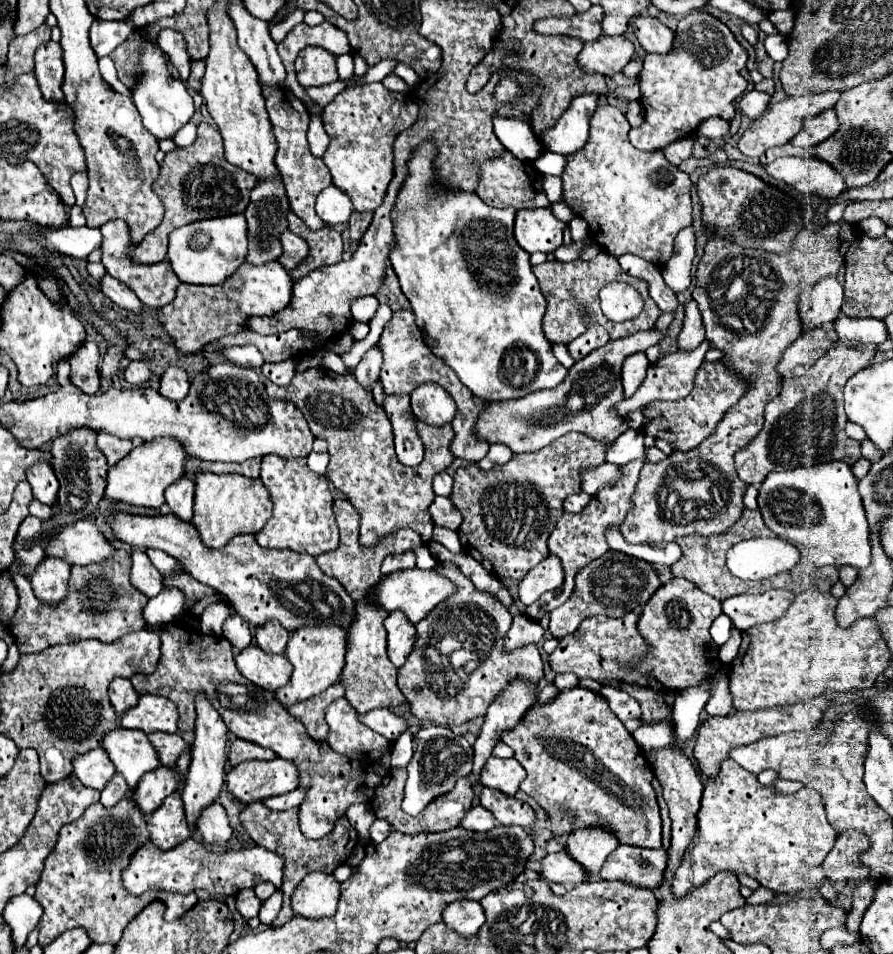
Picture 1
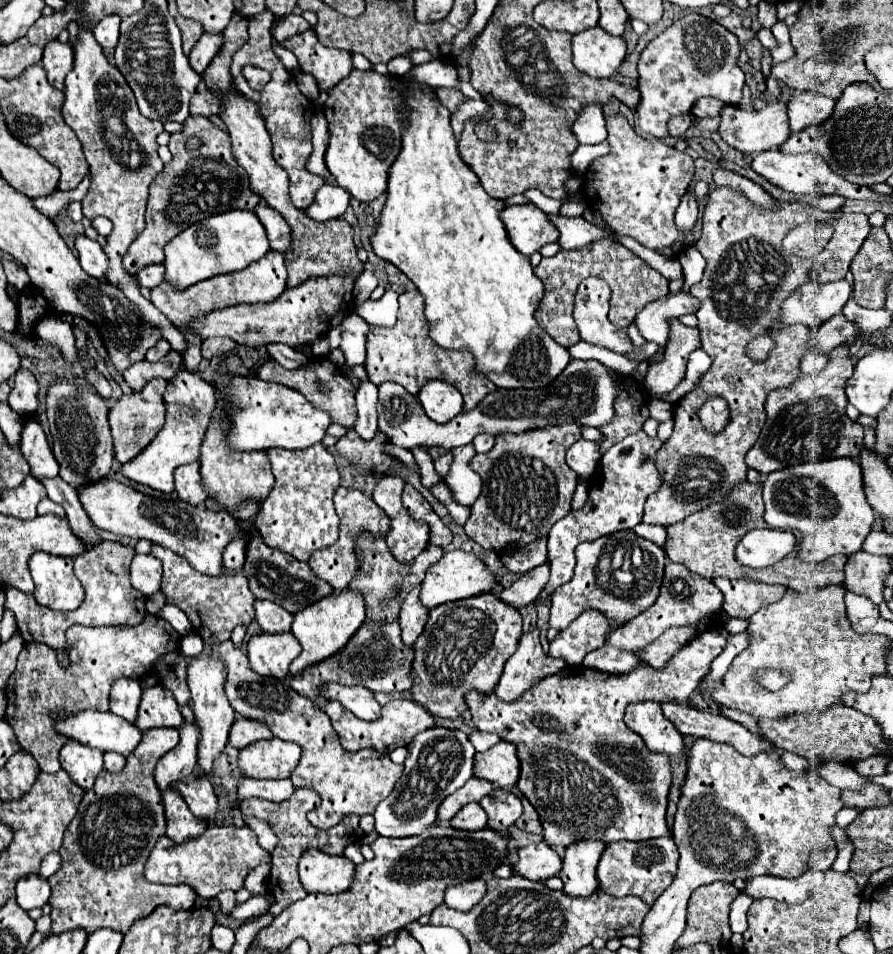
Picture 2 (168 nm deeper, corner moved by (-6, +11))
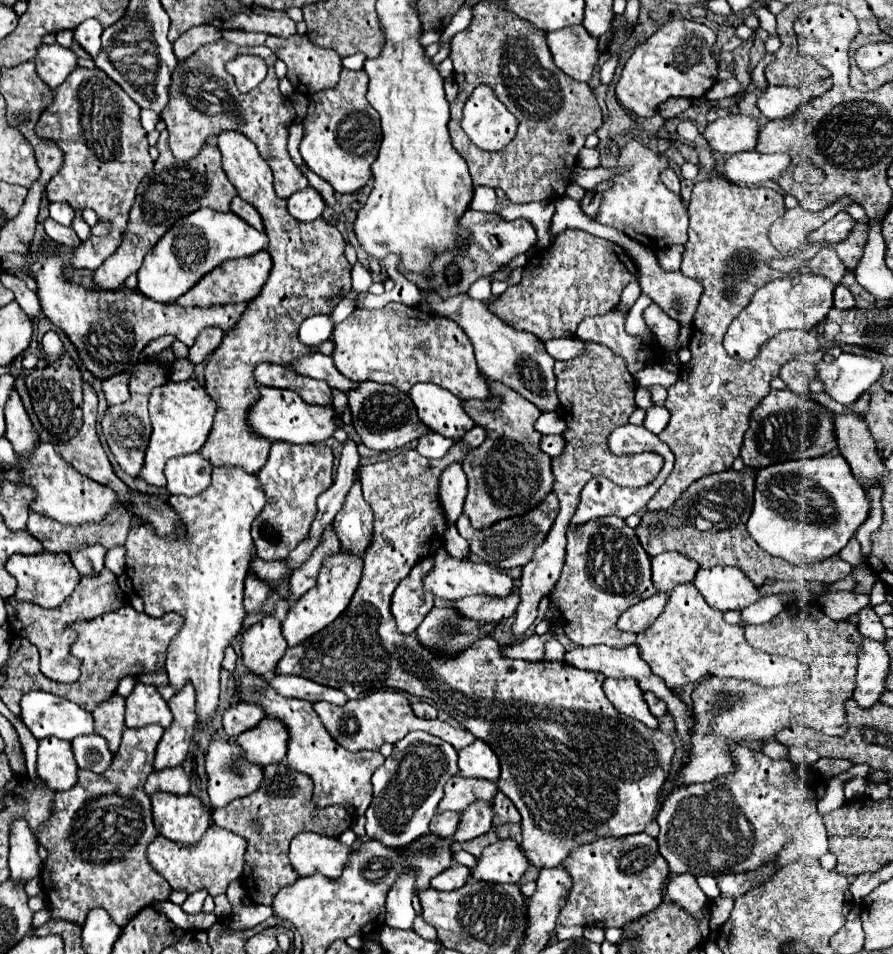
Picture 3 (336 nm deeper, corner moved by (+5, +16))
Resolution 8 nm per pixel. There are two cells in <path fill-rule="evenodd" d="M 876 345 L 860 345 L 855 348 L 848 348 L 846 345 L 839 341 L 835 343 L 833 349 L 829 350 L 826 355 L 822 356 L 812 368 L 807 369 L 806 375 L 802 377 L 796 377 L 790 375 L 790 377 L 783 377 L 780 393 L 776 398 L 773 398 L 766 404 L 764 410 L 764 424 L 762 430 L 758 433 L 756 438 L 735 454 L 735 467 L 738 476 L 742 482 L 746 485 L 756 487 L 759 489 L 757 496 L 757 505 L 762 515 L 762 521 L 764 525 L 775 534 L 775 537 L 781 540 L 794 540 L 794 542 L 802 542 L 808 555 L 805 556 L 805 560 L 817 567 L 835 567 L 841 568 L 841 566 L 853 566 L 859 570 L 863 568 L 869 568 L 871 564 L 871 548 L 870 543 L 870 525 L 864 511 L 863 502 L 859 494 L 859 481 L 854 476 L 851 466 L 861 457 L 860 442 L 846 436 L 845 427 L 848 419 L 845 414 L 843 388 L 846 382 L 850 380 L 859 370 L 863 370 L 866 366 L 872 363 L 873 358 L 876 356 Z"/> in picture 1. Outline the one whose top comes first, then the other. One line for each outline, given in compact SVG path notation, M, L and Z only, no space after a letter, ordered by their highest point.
M838 341L833 349L814 363L812 368L807 369L806 375L783 377L780 393L766 404L762 430L748 446L735 454L735 467L740 480L746 485L759 489L770 472L783 472L832 461L842 461L850 467L853 466L861 457L861 448L860 442L846 436L844 430L848 419L844 408L843 388L859 370L863 370L872 363L876 353L876 345L848 348Z
M832 461L770 472L759 486L757 505L764 525L775 537L802 542L808 552L805 560L814 566L869 568L870 525L859 494L859 481L846 462Z

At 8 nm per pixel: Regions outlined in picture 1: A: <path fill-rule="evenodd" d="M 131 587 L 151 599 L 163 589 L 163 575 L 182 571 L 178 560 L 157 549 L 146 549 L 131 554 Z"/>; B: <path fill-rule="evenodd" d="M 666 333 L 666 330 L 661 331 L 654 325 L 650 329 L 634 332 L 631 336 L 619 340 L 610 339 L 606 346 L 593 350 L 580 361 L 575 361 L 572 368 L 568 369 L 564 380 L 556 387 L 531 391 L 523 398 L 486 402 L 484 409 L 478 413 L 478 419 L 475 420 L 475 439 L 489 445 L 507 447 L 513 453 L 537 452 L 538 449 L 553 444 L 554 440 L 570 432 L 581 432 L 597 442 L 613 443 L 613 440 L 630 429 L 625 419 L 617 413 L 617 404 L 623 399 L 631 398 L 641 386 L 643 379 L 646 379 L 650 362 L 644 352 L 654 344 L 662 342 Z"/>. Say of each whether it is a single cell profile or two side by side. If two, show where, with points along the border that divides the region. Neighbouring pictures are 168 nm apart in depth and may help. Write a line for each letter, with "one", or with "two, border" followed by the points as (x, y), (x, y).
A: two, border (145, 552), (145, 555), (162, 575)
B: two, border (643, 353), (631, 353), (621, 364), (620, 377), (622, 392), (625, 398)

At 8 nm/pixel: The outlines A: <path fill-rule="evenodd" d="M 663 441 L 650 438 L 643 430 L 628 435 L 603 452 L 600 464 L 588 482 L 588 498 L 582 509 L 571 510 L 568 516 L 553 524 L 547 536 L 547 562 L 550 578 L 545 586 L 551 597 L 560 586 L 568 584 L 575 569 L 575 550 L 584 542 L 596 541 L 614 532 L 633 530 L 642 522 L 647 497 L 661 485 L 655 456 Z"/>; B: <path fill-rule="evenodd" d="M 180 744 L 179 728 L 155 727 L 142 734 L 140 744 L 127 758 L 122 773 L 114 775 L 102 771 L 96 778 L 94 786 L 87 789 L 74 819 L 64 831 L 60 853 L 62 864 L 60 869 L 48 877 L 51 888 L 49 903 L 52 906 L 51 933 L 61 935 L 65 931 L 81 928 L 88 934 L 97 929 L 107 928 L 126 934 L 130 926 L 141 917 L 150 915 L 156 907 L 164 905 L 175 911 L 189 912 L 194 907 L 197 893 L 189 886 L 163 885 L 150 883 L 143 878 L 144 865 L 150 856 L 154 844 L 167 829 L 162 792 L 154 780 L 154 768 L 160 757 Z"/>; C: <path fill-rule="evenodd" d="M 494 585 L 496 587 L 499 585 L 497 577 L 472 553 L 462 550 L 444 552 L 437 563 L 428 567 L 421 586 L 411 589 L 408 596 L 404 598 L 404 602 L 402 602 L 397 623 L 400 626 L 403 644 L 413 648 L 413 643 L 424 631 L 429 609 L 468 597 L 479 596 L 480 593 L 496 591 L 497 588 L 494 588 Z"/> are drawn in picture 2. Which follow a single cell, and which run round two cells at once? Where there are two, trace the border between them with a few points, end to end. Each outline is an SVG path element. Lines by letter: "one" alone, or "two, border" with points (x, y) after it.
A: one
B: one
C: two, border (421, 586), (418, 598), (428, 610)

